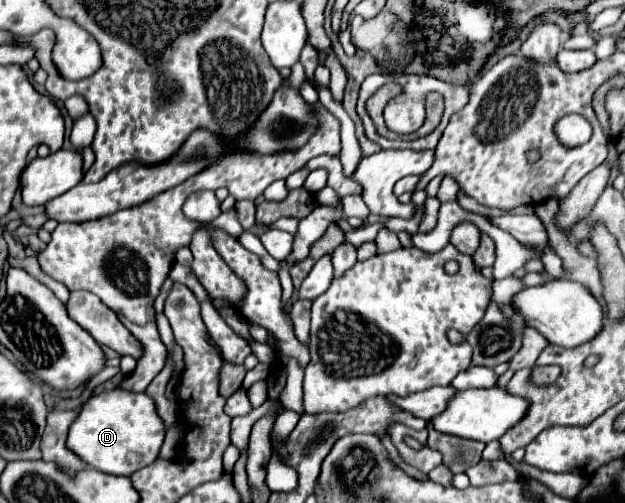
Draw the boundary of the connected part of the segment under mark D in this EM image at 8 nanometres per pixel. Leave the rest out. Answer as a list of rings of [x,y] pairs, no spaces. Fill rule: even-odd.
[[[111,389],[93,395],[69,427],[67,447],[87,465],[109,475],[131,475],[153,463],[165,439],[165,427],[155,403],[145,393]]]

